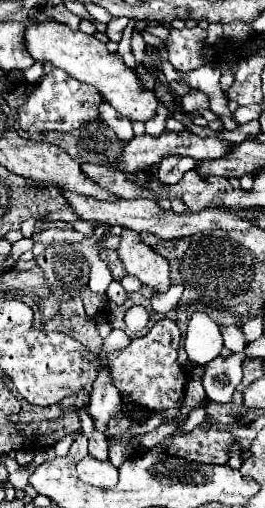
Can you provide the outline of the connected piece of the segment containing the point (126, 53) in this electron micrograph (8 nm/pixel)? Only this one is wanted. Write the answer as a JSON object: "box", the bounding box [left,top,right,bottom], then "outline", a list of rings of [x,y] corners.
{"box":[118,21,138,69],"outline":[[[130,21],[130,25],[124,29],[124,37],[122,37],[120,45],[118,45],[118,53],[120,53],[120,57],[124,59],[124,63],[128,63],[128,67],[130,67],[130,69],[138,69],[136,59],[134,59],[132,49],[130,49],[130,37],[132,37],[134,27],[136,27],[136,21]]]}

